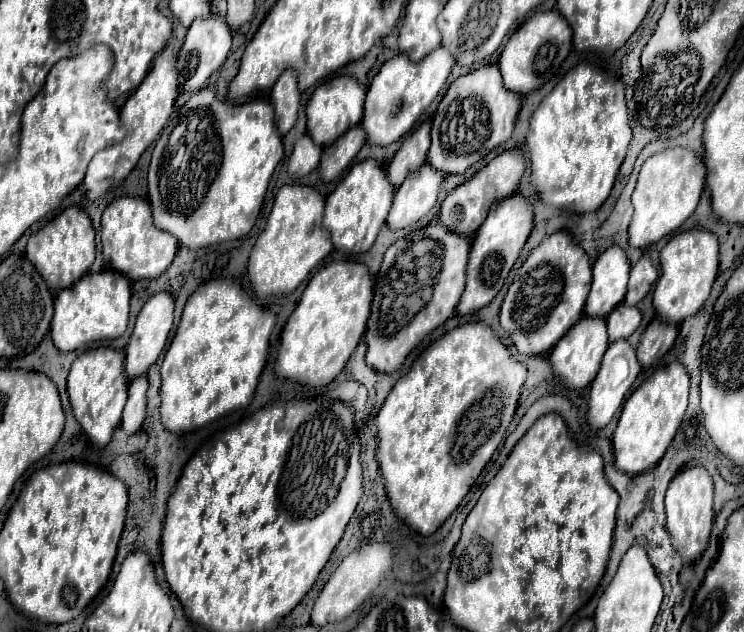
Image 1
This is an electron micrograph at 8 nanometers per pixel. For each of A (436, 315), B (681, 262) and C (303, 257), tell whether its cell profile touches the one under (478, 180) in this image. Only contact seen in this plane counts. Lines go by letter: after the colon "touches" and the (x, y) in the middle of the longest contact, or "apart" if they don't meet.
A: touches (452, 231)
B: apart
C: apart

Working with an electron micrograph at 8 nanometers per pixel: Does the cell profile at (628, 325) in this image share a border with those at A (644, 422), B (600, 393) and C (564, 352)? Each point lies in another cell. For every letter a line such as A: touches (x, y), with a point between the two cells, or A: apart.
A: apart
B: touches (618, 339)
C: touches (606, 331)

